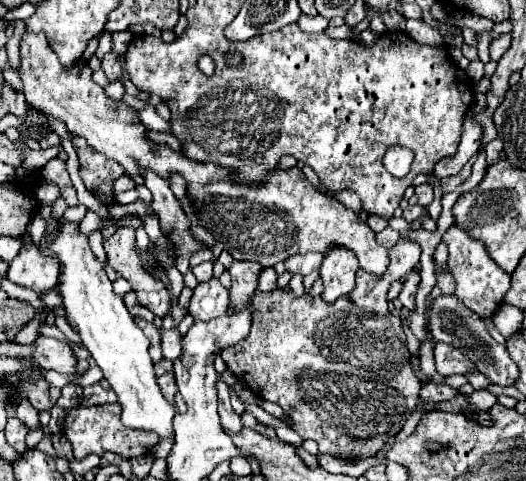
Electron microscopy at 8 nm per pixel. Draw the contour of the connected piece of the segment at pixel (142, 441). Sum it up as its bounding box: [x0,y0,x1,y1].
[64,402,160,460]

